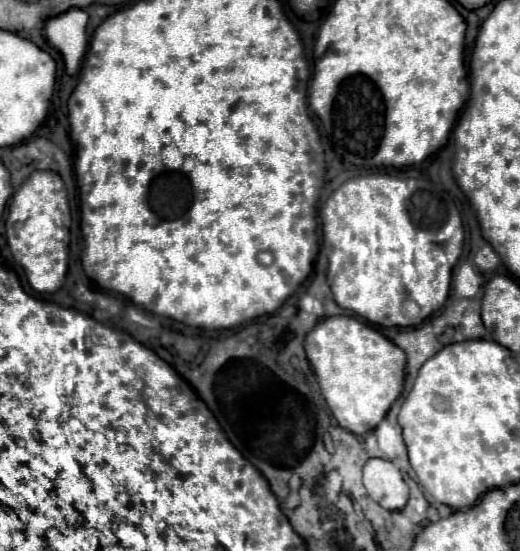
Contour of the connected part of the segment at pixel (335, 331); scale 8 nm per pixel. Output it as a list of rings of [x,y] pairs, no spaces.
[[[338,315],[322,319],[306,335],[304,349],[338,425],[356,435],[370,433],[402,393],[406,365],[404,351],[354,317]]]

